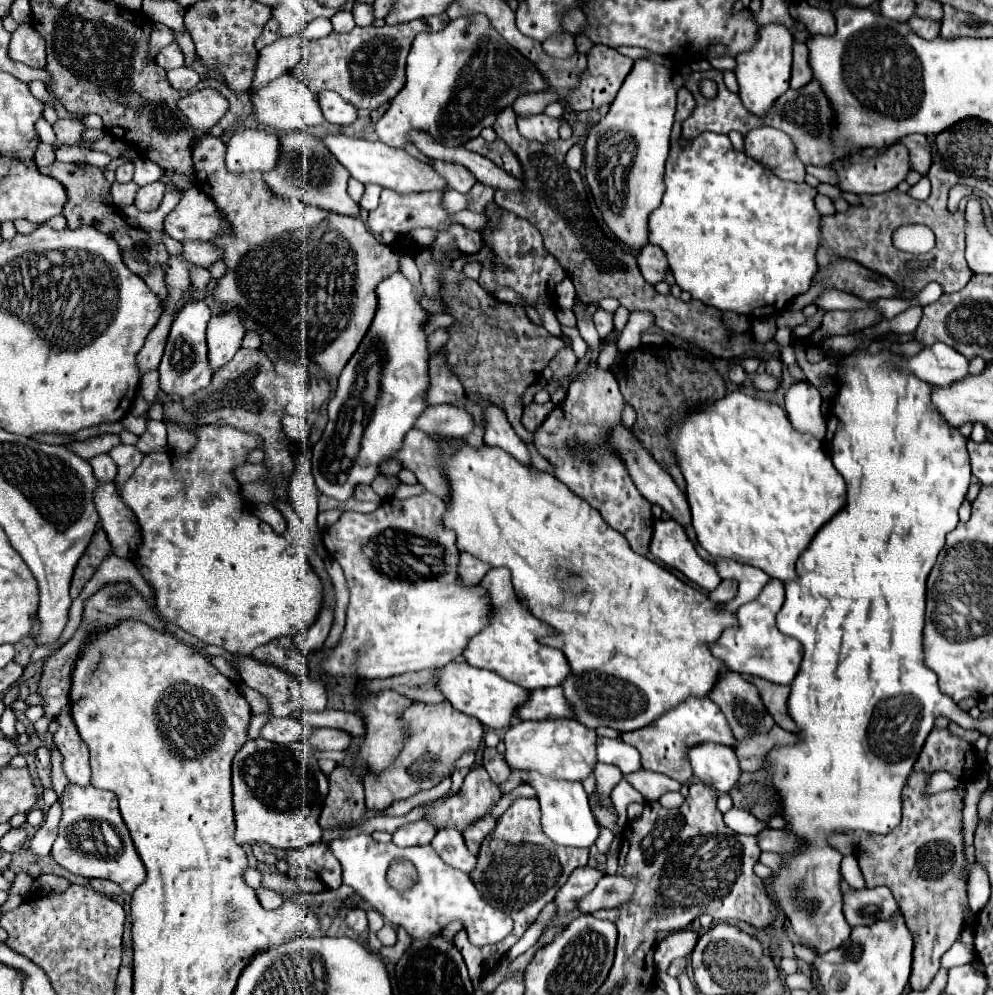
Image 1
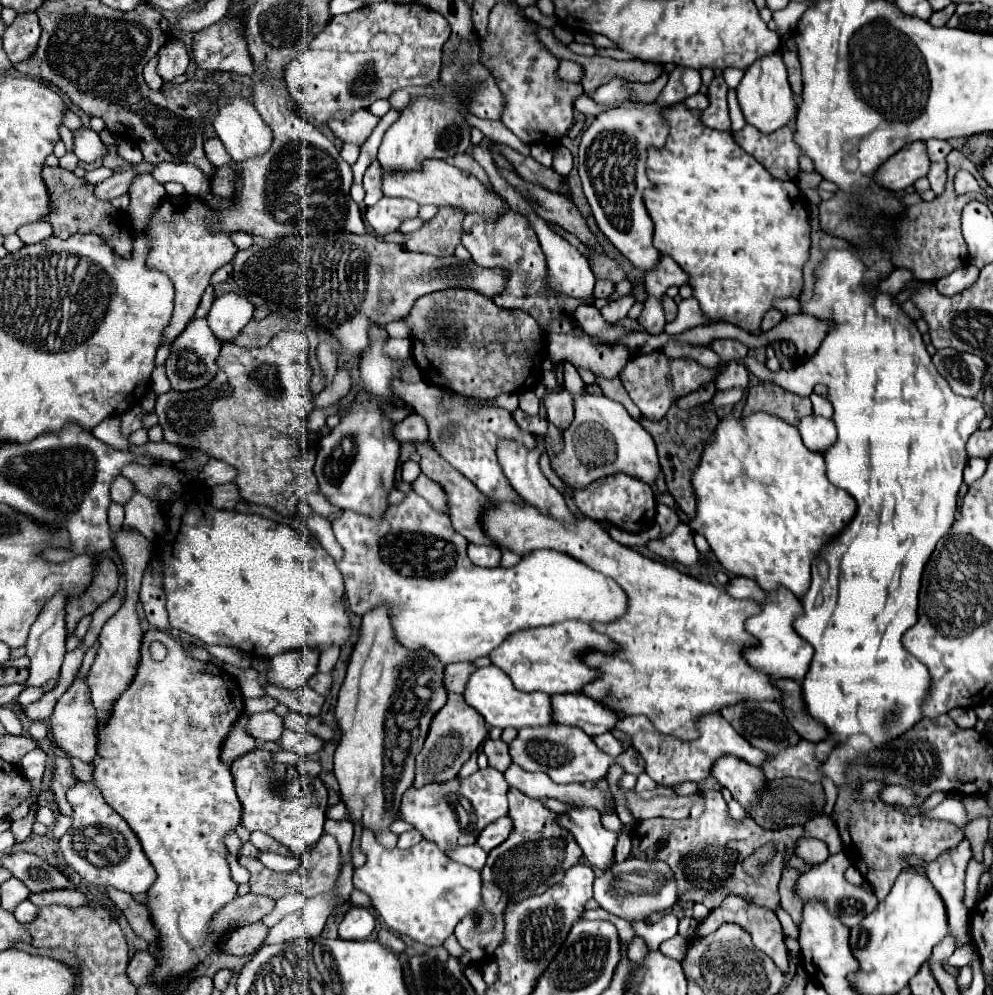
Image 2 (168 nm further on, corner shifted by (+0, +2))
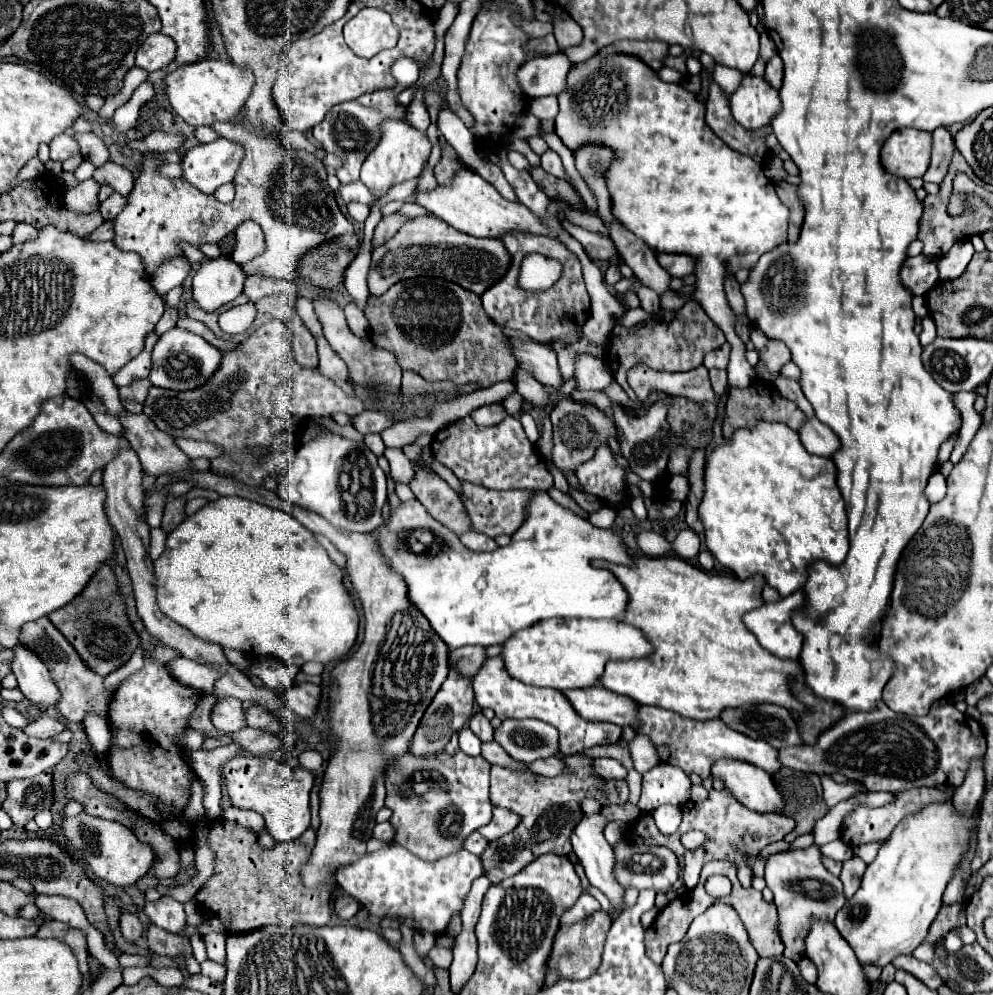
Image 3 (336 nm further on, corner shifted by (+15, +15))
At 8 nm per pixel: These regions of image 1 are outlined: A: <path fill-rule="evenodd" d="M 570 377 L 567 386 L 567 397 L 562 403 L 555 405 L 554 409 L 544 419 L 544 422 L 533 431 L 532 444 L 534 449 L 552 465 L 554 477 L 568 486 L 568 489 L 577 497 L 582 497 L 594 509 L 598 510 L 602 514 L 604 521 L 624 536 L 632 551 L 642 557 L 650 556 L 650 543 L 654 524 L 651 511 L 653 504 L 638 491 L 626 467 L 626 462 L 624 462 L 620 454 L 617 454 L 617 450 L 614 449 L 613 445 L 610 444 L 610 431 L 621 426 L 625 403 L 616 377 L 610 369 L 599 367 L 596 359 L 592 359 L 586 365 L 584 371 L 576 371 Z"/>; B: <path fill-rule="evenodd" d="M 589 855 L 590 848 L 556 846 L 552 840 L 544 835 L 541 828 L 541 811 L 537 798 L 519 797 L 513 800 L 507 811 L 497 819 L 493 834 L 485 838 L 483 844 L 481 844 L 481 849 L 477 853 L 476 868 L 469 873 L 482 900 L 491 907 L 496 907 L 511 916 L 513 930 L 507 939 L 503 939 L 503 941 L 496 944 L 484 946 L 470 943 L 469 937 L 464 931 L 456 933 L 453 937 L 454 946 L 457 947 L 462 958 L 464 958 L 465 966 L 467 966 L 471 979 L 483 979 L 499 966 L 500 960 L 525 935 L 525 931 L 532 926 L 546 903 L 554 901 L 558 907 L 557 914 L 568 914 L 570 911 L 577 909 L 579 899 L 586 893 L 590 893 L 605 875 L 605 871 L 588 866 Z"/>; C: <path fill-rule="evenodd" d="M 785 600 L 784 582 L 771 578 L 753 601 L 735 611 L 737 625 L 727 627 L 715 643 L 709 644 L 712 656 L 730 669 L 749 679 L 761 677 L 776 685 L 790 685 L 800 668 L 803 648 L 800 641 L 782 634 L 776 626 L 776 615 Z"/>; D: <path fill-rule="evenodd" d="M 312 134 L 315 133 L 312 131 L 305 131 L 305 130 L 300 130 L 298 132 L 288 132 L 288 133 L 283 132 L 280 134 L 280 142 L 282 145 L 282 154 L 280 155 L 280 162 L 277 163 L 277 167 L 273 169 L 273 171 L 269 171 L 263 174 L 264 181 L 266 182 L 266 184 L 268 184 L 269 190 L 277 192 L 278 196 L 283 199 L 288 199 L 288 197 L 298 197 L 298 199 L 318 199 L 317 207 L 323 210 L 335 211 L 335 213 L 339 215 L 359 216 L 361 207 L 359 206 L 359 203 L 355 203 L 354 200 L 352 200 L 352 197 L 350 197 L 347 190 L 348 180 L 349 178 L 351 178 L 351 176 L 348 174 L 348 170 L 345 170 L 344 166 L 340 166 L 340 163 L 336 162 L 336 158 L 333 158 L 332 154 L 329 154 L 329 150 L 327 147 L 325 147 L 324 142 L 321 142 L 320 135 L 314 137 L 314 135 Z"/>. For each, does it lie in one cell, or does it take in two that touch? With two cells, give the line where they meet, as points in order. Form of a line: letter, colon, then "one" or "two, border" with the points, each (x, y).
A: one
B: two, border (587, 866), (576, 867), (567, 876), (553, 900)
C: one
D: one

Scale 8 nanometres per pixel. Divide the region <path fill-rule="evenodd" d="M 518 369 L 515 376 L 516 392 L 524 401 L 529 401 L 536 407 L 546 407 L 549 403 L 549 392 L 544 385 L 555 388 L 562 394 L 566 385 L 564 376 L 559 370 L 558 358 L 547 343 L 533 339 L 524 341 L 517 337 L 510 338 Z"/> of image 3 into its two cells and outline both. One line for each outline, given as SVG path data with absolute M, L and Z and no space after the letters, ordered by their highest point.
M517 337L510 338L518 369L533 374L542 385L555 388L562 394L566 385L564 376L559 370L558 358L547 343L537 342L533 339L524 341Z
M517 369L514 381L516 392L521 394L524 401L529 401L536 407L542 408L549 403L549 392L545 391L544 385L536 380L533 374Z

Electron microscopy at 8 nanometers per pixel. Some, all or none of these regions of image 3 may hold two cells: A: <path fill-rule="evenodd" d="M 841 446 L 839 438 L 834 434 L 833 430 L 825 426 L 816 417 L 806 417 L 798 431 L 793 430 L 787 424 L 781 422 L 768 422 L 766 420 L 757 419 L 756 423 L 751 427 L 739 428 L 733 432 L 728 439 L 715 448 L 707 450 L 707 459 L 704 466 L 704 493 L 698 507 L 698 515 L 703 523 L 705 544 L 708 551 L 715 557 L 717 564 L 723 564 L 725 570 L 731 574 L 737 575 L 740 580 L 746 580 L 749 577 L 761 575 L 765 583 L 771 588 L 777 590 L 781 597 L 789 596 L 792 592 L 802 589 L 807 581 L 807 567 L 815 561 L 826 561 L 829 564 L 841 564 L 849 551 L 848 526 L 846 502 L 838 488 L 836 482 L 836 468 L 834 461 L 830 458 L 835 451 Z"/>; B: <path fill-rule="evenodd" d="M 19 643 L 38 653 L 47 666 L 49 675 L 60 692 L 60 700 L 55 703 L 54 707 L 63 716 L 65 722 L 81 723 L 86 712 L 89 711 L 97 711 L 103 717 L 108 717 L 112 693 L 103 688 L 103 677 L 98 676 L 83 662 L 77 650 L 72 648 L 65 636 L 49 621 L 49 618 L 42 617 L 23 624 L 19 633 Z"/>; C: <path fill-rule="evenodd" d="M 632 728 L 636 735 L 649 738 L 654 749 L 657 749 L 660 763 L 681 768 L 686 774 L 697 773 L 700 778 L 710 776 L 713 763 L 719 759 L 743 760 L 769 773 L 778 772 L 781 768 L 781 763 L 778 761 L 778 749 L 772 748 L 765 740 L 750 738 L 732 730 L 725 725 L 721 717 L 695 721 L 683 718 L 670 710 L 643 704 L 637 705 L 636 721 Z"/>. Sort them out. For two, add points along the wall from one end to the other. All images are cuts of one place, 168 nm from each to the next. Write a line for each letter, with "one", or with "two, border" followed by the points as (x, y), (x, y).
A: two, border (798, 431), (800, 443), (807, 450), (815, 455), (829, 457)
B: one
C: one

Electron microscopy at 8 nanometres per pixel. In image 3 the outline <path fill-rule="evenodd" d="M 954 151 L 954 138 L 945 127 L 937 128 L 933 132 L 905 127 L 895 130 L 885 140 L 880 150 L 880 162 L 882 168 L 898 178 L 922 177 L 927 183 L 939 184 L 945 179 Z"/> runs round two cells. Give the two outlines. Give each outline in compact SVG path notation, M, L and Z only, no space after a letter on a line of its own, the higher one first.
M905 127L895 130L880 150L882 168L898 178L922 177L930 164L930 131Z
M940 127L930 133L932 137L930 164L922 179L927 183L935 182L935 184L939 184L945 179L952 154L956 151L956 147L954 138L947 128Z

